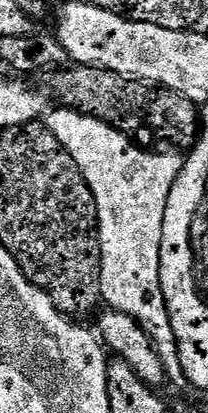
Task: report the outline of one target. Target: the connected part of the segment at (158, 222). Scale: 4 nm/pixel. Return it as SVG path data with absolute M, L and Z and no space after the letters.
M70 109L52 110L46 116L45 125L57 137L57 141L73 157L77 169L85 177L89 189L97 205L99 218L99 294L102 302L112 311L120 311L141 325L141 329L151 339L161 357L161 365L167 374L170 386L188 386L185 373L181 369L179 346L173 333L173 325L169 321L169 313L165 305L165 297L161 293L161 233L165 225L165 205L169 201L169 193L177 181L183 168L184 156L171 149L163 149L158 155L155 151L142 151L135 143L127 140L128 136L100 119L91 115L83 115L80 111Z

